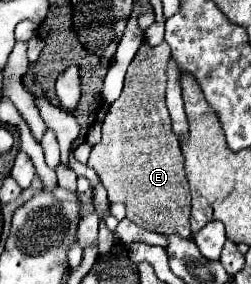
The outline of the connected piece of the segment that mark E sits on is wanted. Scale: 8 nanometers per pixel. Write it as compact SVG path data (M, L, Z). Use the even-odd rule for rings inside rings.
M165 41L157 47L149 47L147 43L141 45L129 65L121 97L109 107L107 117L101 123L103 137L93 147L87 165L101 177L109 199L125 203L127 217L133 223L153 233L177 233L179 237L189 237L191 193L183 169L183 153L171 131L171 117L165 105L165 69L169 55L169 45ZM115 143L141 143L141 161L137 161L137 157L125 157L125 153L123 157L115 155ZM125 161L137 161L135 169L131 171Z

